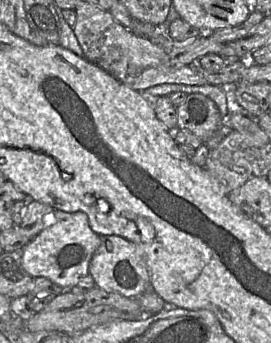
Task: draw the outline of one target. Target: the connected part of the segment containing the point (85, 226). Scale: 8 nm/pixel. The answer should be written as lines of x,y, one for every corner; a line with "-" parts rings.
54,209
46,226
21,250
22,266
33,278
46,277
65,289
63,292
71,292
71,288
76,285
82,277
89,274
90,261
100,241
101,235
91,228
88,216
84,212

